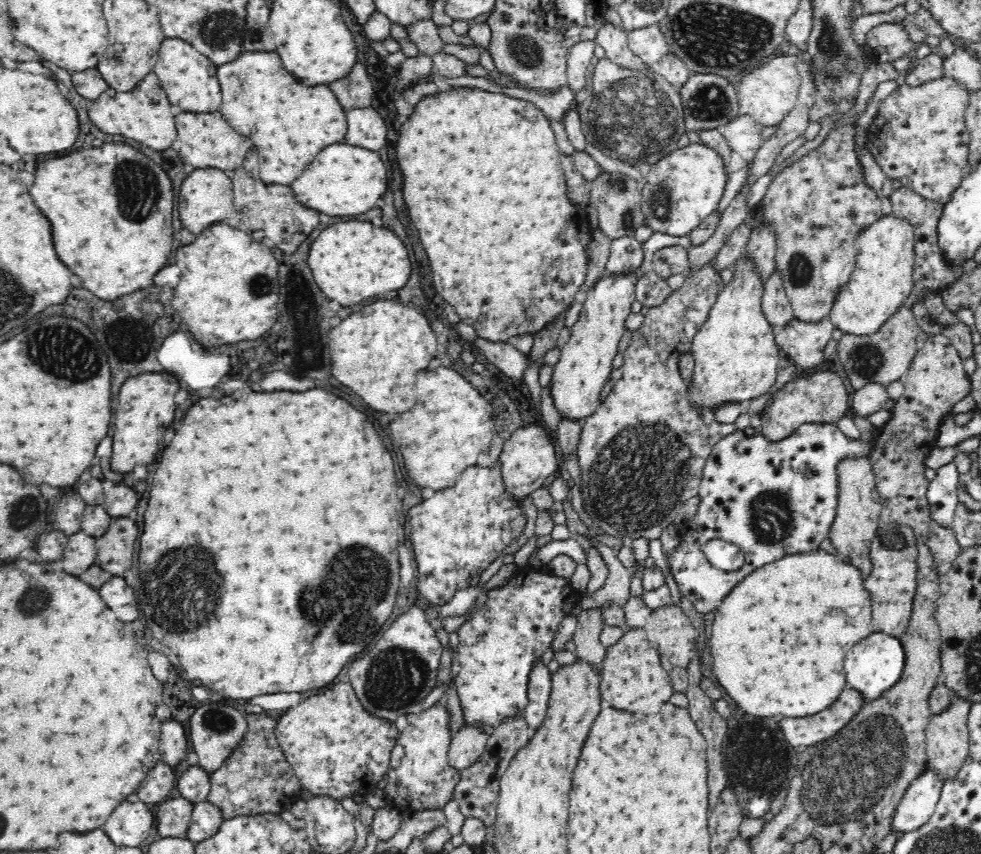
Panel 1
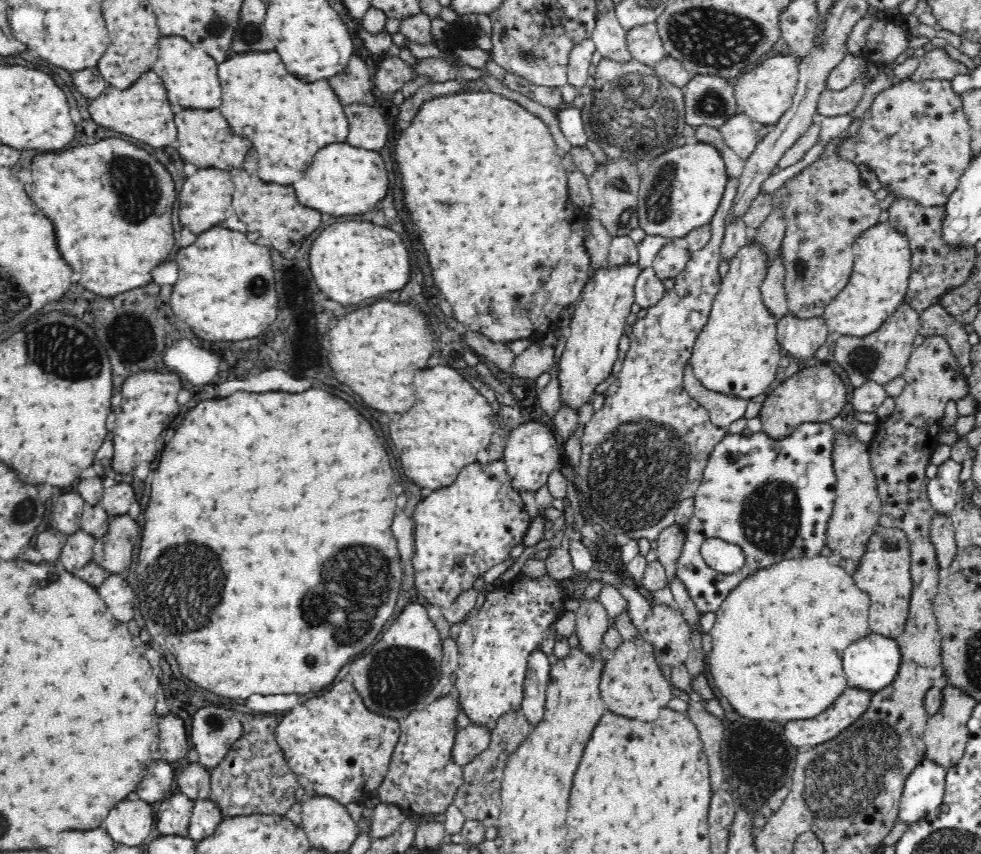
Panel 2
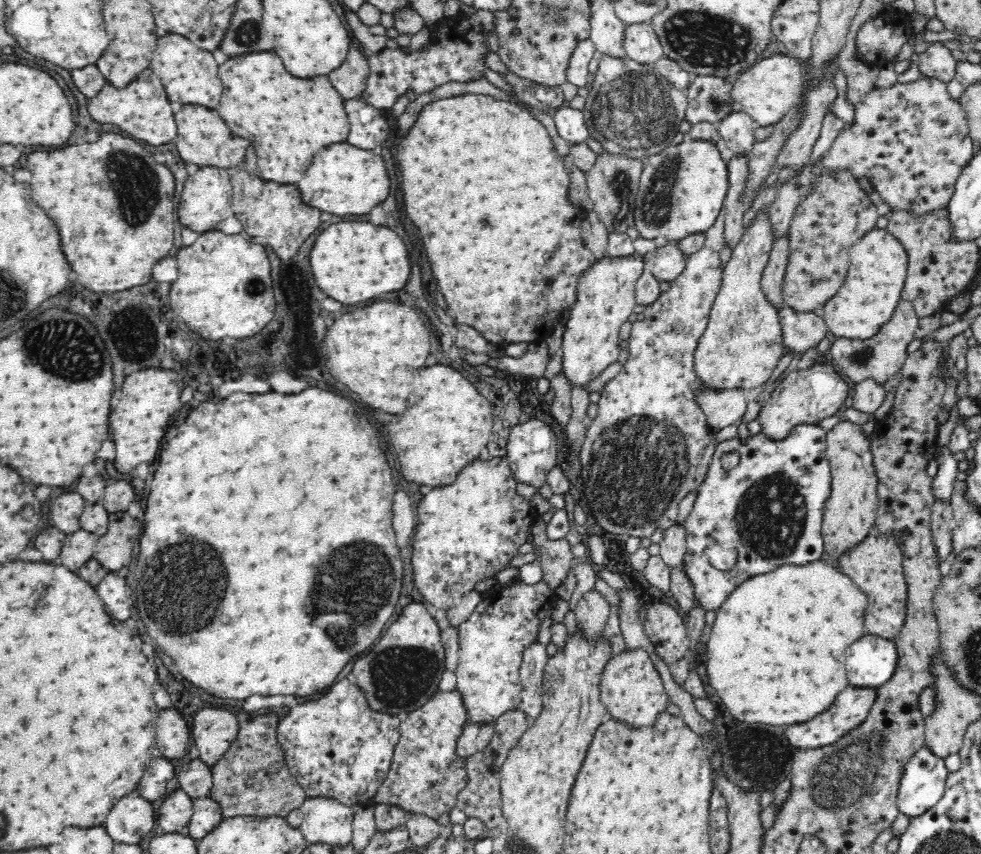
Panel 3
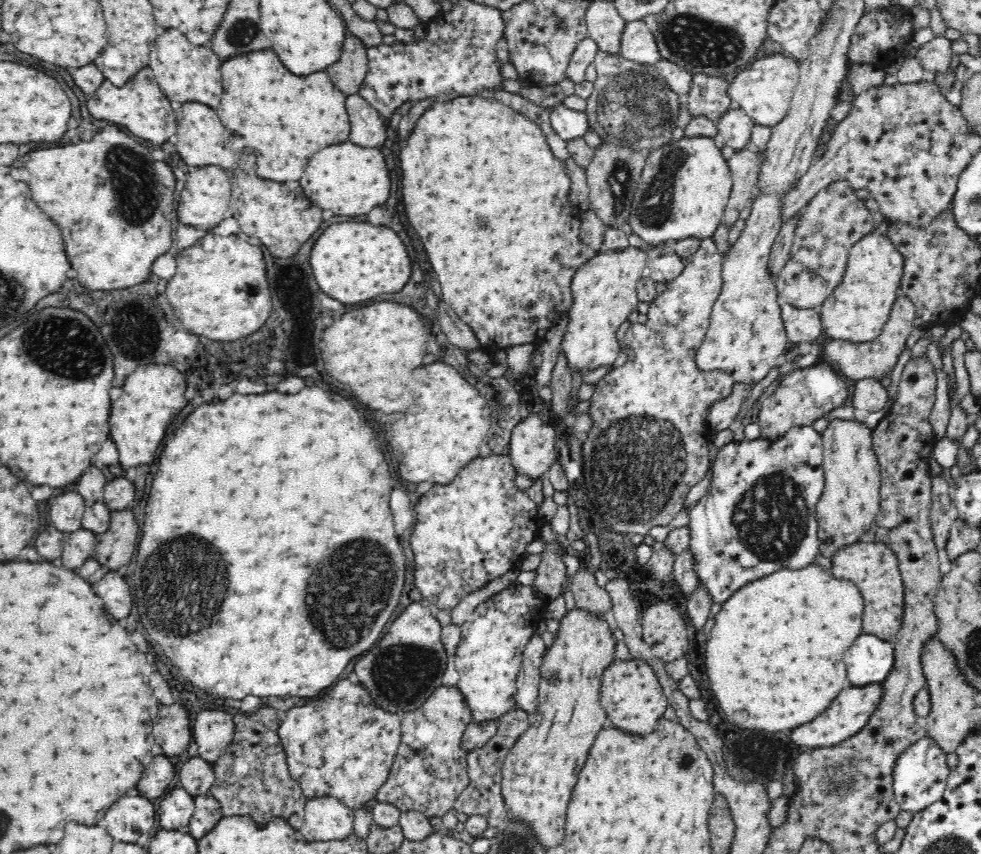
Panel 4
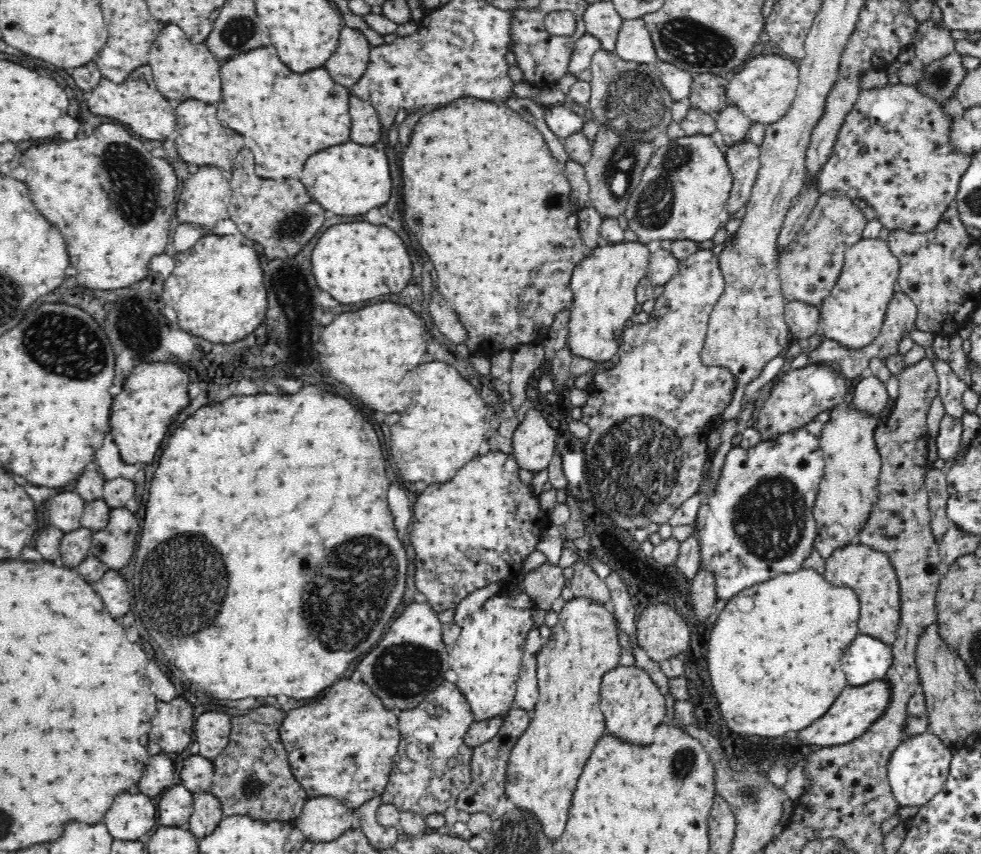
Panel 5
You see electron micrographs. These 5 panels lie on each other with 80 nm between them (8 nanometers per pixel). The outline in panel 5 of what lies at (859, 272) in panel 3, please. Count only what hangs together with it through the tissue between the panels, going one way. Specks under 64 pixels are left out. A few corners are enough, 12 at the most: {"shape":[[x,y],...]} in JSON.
{"shape":[[866,238],[819,307],[824,338],[855,349],[882,330],[899,258]]}

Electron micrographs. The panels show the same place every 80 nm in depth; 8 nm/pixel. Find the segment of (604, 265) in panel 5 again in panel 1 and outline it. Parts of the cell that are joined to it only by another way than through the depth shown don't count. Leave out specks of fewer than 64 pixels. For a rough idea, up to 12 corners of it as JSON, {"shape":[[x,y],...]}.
{"shape":[[635,274],[583,297],[553,364],[561,419],[598,410],[635,300]]}

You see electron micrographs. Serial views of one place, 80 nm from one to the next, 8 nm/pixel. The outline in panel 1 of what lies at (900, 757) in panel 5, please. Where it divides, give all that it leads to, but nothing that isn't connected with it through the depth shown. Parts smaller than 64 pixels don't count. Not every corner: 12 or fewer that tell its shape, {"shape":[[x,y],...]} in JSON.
{"shape":[[930,770],[899,800],[889,833],[928,824],[943,785]]}

